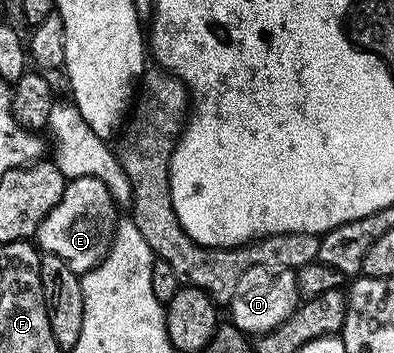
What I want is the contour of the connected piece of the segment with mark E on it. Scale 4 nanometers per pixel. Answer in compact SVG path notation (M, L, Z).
M79 177L77 180L69 180L65 183L58 206L54 206L54 210L42 218L34 237L35 243L41 253L62 258L62 262L66 262L66 266L70 266L70 270L77 274L88 272L100 265L112 243L112 212L112 198L98 178Z

